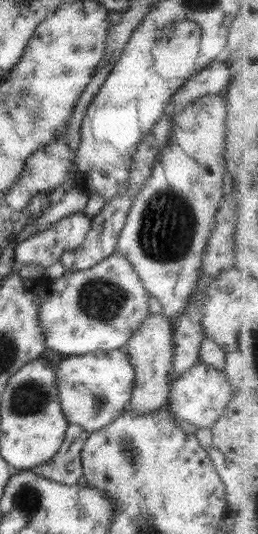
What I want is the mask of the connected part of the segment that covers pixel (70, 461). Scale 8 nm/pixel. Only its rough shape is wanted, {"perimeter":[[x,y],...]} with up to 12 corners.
{"perimeter":[[69,424],[50,462],[32,472],[64,485],[83,475],[82,446],[89,432]]}

